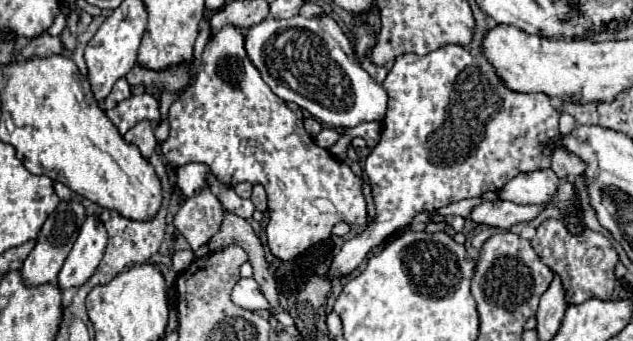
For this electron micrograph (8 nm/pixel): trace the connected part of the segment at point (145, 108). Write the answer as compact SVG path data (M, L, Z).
M149 93L131 95L129 99L121 101L113 109L109 109L107 117L113 121L113 125L119 129L119 133L125 135L135 123L139 123L143 119L159 123L159 103Z

